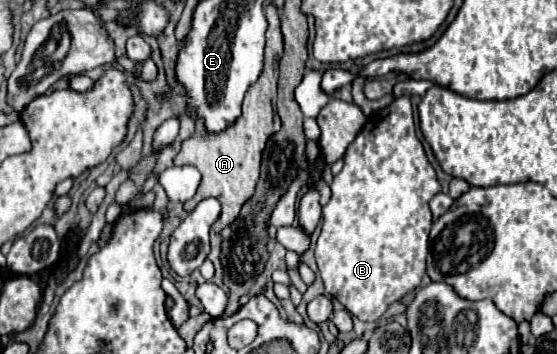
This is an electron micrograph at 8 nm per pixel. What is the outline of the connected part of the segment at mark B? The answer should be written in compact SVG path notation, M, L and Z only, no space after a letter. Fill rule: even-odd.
M407 95L397 97L389 107L373 113L347 147L343 159L345 165L331 183L331 199L323 207L323 229L315 247L315 259L325 293L335 297L361 321L377 321L391 303L413 293L425 275L427 241L433 223L429 201L441 191L441 185L417 139L413 107Z

